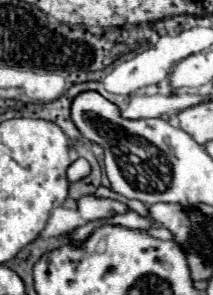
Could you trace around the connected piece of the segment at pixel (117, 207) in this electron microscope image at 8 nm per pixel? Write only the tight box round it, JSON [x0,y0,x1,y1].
[78,196,130,222]

